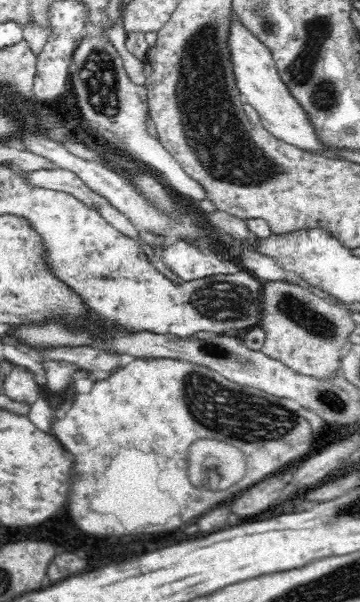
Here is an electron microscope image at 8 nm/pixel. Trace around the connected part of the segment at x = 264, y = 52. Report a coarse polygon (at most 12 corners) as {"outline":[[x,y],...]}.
{"outline":[[236,18],[237,88],[270,136],[335,156],[281,80],[270,49]]}

